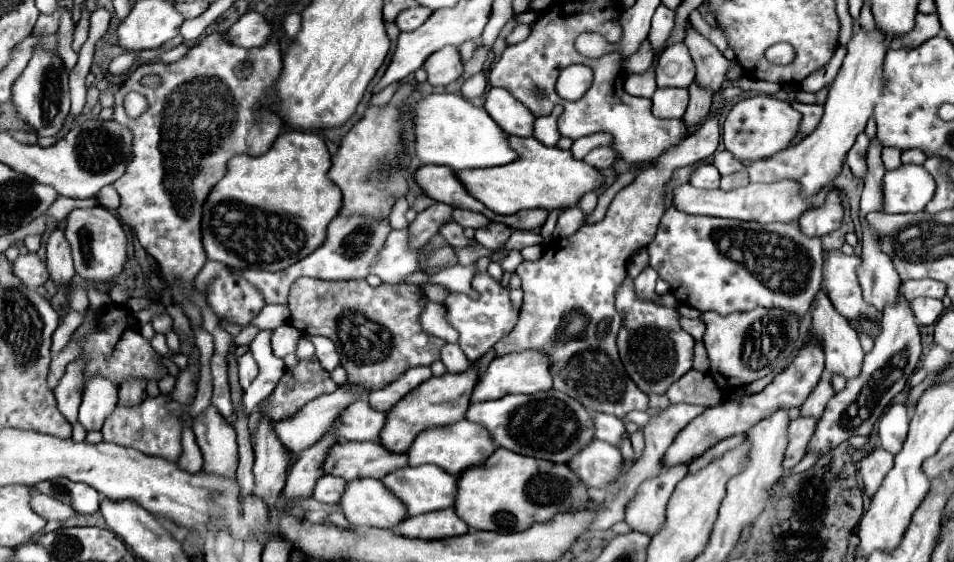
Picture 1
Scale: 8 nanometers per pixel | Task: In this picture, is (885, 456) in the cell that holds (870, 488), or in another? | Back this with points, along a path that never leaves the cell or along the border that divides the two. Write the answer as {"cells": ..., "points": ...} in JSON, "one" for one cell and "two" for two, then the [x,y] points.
{"cells":"one","points":[[876,472]]}

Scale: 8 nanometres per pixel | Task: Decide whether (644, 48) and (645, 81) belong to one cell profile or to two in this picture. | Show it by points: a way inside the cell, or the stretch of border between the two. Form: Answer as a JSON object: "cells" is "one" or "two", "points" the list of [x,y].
{"cells":"two","points":[[626,74],[644,73],[645,71],[647,71],[647,69],[650,69],[652,65],[652,57],[655,52]]}

